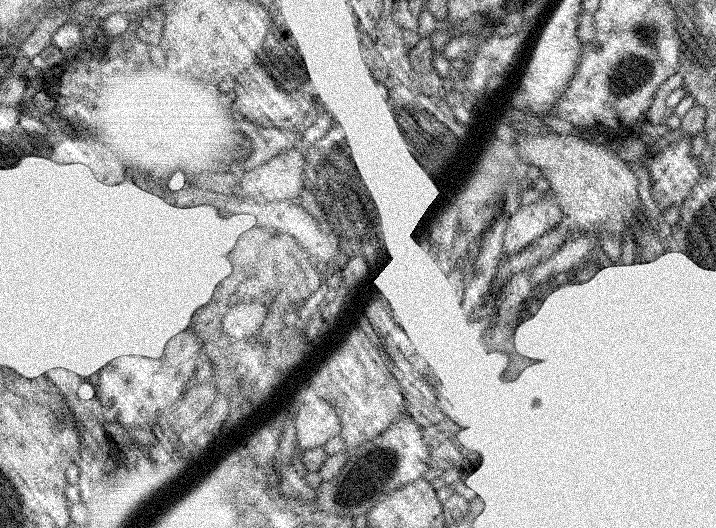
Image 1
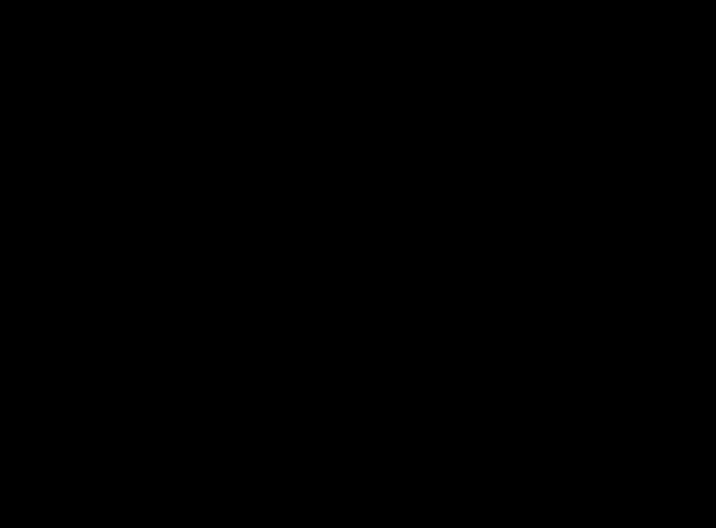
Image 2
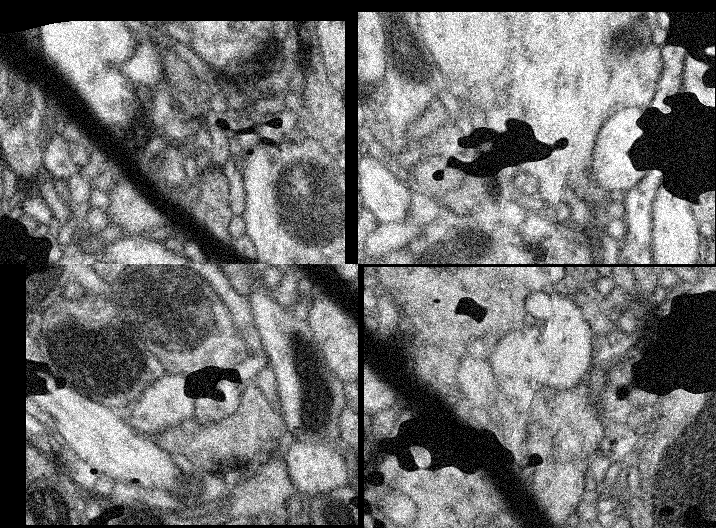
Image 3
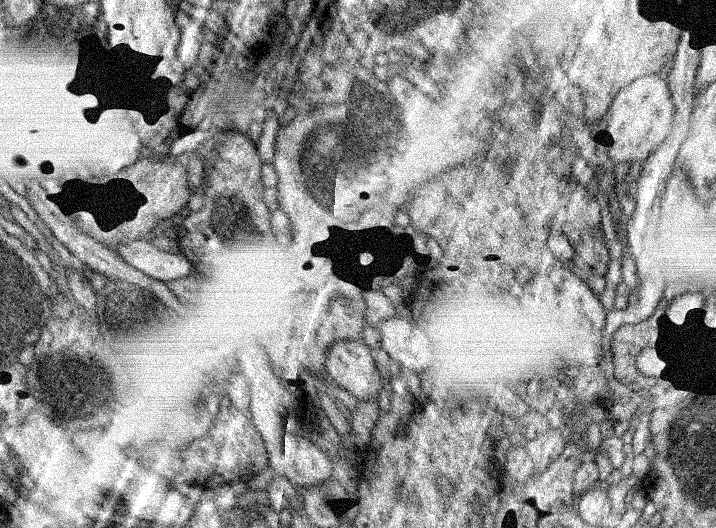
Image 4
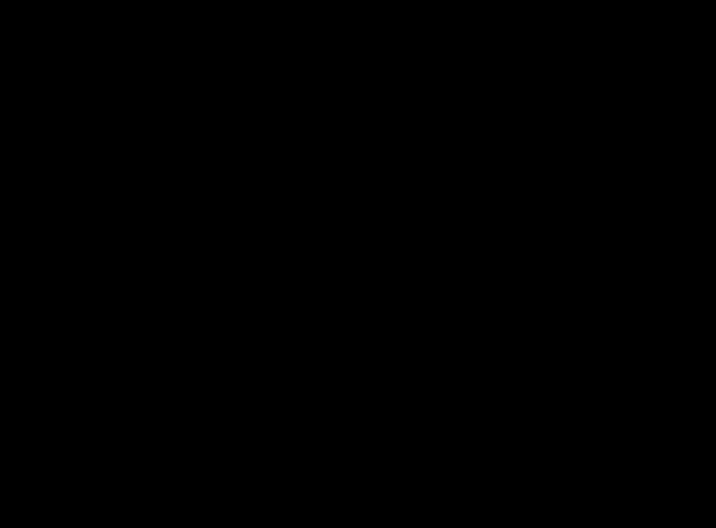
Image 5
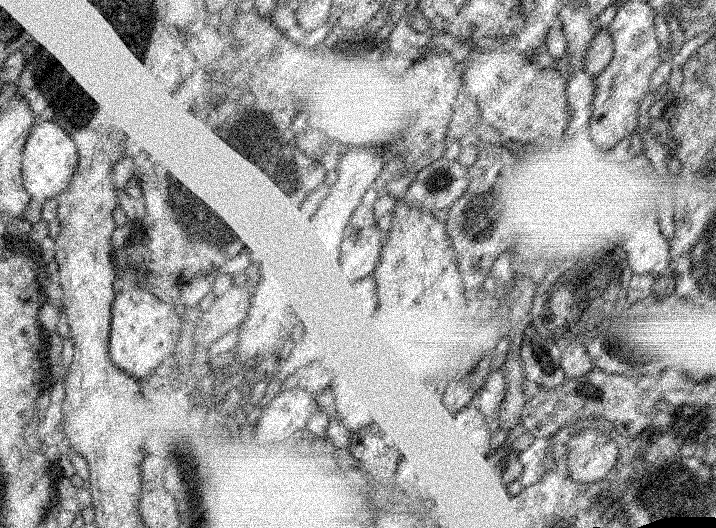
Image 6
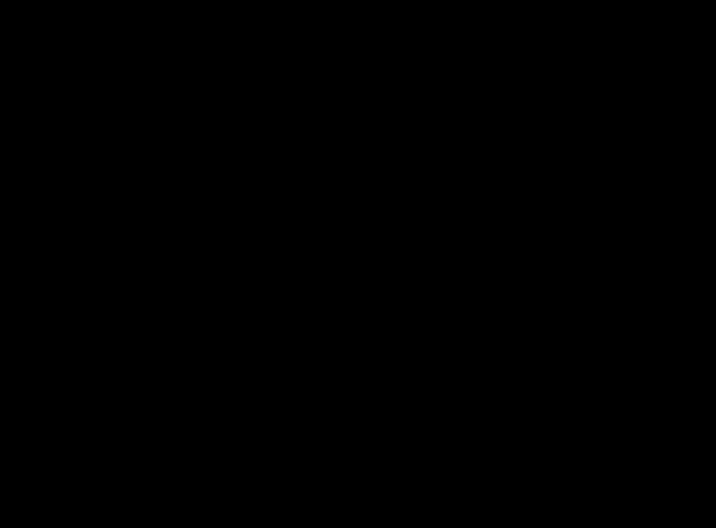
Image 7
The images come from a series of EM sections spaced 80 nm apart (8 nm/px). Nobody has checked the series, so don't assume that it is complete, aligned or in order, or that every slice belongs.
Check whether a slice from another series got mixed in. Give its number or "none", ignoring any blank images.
none

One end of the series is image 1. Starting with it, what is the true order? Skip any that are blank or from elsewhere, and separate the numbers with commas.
1, 4, 3, 6

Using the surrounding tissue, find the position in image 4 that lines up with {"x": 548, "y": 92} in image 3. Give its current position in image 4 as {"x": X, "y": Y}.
{"x": 585, "y": 7}

